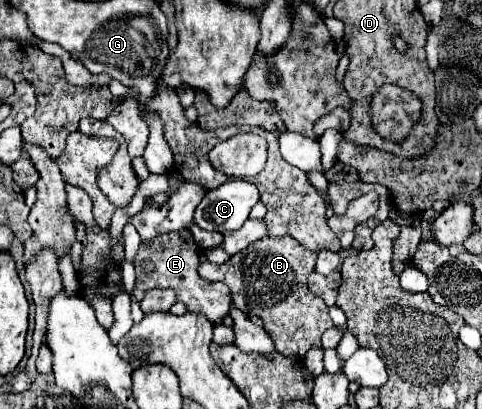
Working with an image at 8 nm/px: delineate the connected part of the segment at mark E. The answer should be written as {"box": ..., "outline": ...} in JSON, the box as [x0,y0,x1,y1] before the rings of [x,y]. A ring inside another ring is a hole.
{"box":[134,232,232,324],"outline":[[[170,232],[166,236],[158,236],[152,242],[142,242],[134,268],[136,268],[136,286],[134,296],[140,300],[146,290],[152,288],[170,288],[176,294],[176,302],[182,302],[188,312],[206,316],[212,324],[220,324],[224,316],[232,310],[232,296],[226,284],[222,282],[208,282],[198,276],[196,268],[200,264],[202,248],[194,244],[190,232]],[[146,262],[154,266],[152,272],[146,272]]]}

